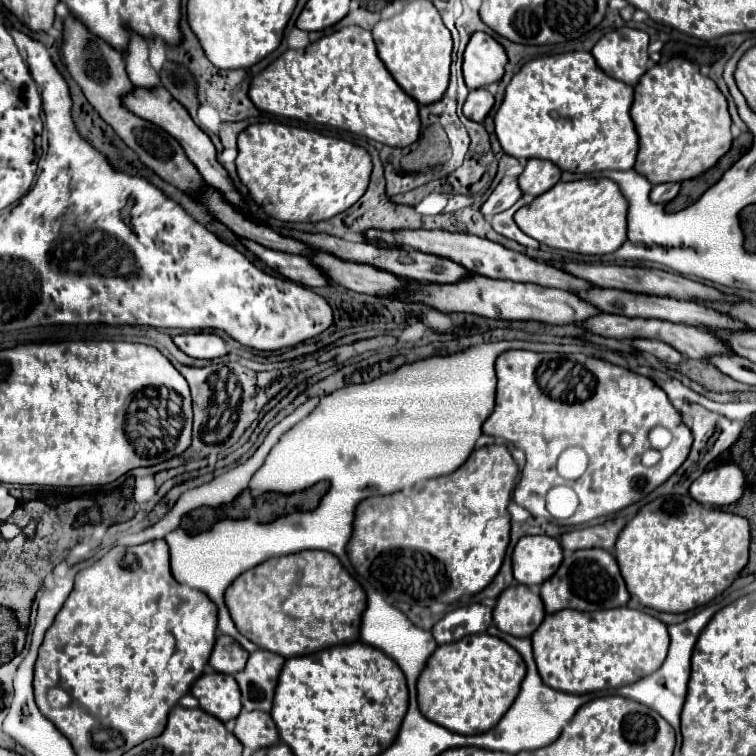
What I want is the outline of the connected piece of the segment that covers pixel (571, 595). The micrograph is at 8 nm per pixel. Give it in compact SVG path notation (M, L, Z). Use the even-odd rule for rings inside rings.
M602 548L576 550L568 556L564 556L556 574L540 586L540 598L544 600L548 614L564 610L564 608L594 612L594 610L600 608L600 596L602 596L602 608L624 606L630 600L626 584L620 576L620 568L616 572L614 554L608 552L608 550L602 550ZM600 570L602 570L602 574L600 574Z

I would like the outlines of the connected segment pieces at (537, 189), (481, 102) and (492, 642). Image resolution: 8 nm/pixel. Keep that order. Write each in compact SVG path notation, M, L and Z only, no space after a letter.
M528 160L524 172L518 178L518 184L522 192L528 192L532 196L540 196L542 192L548 192L558 180L560 180L560 168L552 164L550 160Z
M480 88L480 90L472 90L468 94L468 100L466 100L462 112L470 120L484 122L484 118L492 110L492 106L494 106L494 96L486 88Z
M480 634L480 636L468 636L464 640L458 640L456 644L442 644L438 646L432 656L428 658L416 690L418 690L418 704L422 714L452 730L458 734L482 734L490 728L494 728L500 718L508 712L508 708L512 706L518 690L520 690L520 682L526 674L526 664L522 660L522 656L504 640L490 636L490 634Z

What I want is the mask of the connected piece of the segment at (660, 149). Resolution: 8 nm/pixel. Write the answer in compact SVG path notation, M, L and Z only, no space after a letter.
M672 58L666 64L656 64L640 78L638 86L634 88L634 104L630 108L630 116L640 136L640 150L634 170L648 178L652 184L684 182L696 178L710 170L732 146L732 118L728 112L726 96L718 90L714 80L700 74L698 64L686 58Z

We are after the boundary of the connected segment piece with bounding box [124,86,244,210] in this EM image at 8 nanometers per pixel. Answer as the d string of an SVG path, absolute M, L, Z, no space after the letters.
M156 86L154 92L144 92L144 88L136 88L136 92L132 92L132 96L124 96L124 104L128 104L128 110L136 112L136 116L140 116L144 120L152 120L154 124L160 124L160 128L164 128L166 132L170 132L170 136L174 140L178 140L180 146L184 146L184 152L186 152L188 160L198 168L198 172L204 176L206 184L212 186L212 188L218 188L230 204L234 204L234 206L238 206L238 208L244 210L240 194L236 192L234 184L230 182L226 170L216 160L216 148L214 148L212 140L208 138L208 134L204 134L196 126L196 122L188 114L188 110L176 98L172 98L172 94L164 86Z

